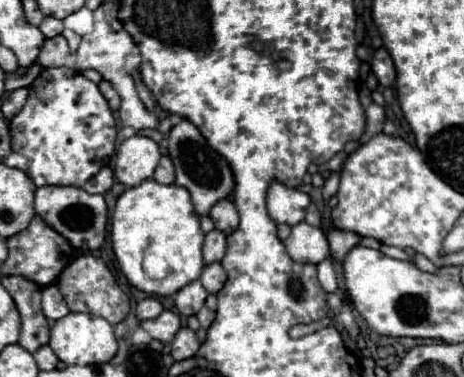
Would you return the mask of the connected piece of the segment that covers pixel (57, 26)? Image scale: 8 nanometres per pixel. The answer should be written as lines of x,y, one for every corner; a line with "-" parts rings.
45,17
45,19
41,21
39,29
41,29
41,33
43,33
47,39
51,39
51,37
55,37
55,35
59,35
59,33
63,31
63,23
61,23
59,19
55,19
55,17

